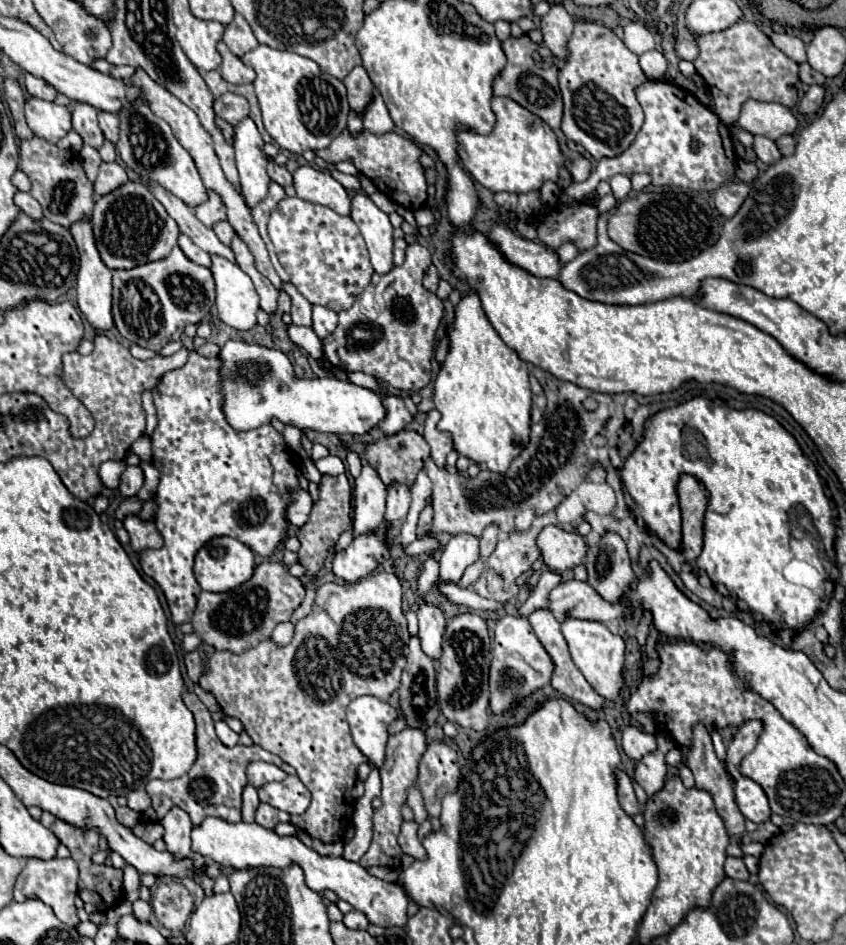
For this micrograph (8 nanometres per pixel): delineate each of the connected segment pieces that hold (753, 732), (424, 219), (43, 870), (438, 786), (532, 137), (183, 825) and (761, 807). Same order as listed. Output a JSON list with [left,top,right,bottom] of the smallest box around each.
[[725,720,763,772],[414,207,435,227],[15,858,79,928],[417,738,461,816],[457,98,565,194],[159,808,191,858],[735,778,771,822]]

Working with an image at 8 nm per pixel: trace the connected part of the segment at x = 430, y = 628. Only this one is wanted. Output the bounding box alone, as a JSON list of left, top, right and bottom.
[419,604,445,664]

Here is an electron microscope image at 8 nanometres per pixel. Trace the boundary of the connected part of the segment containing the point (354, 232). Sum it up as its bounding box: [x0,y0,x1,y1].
[269,198,373,312]

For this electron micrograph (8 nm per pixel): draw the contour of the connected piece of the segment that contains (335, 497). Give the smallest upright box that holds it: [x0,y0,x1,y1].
[297,474,353,576]

